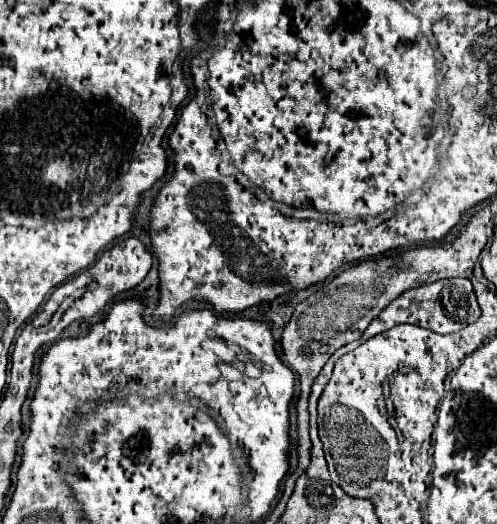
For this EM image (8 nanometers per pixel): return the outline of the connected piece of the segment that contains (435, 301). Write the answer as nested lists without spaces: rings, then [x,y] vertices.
[[[449,278],[449,280],[437,280],[435,284],[423,284],[415,290],[407,290],[403,292],[397,300],[393,300],[371,324],[369,328],[365,330],[365,334],[351,342],[349,348],[355,350],[365,338],[371,338],[371,336],[377,336],[397,324],[415,324],[415,326],[421,326],[421,328],[427,328],[427,330],[433,330],[437,334],[451,334],[451,332],[457,332],[469,324],[473,324],[477,318],[481,316],[481,308],[475,300],[475,292],[473,292],[473,286],[471,286],[471,280],[467,278]]]

